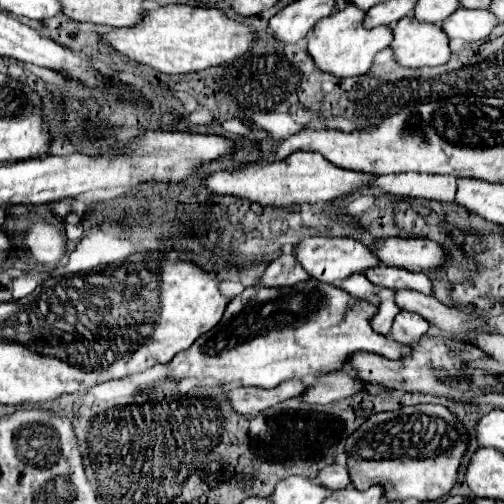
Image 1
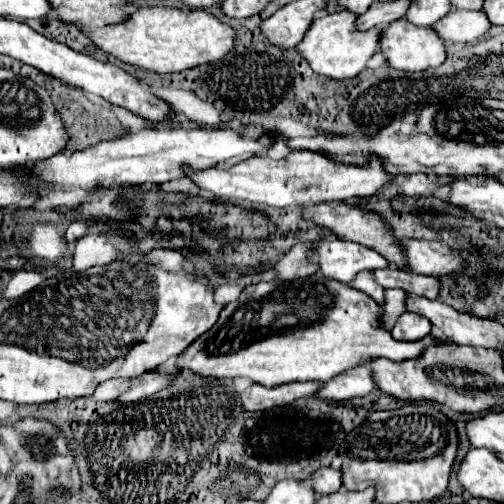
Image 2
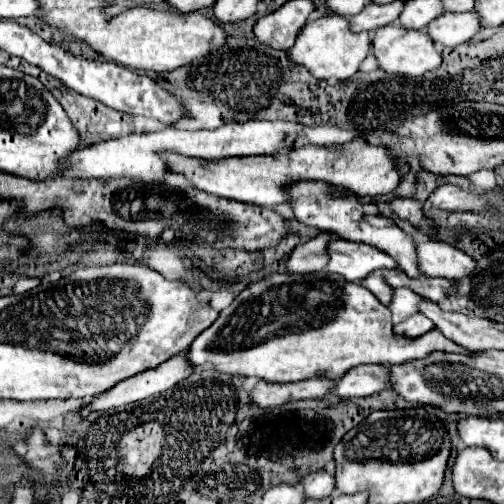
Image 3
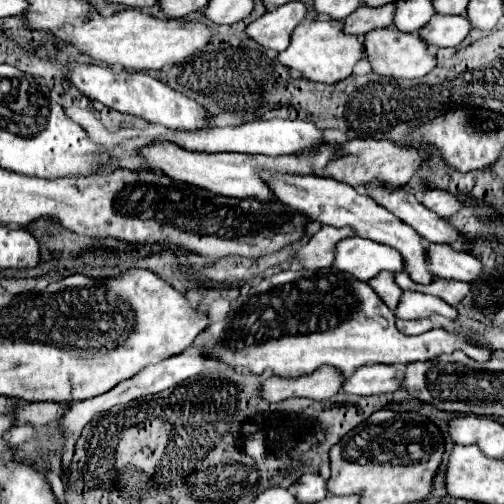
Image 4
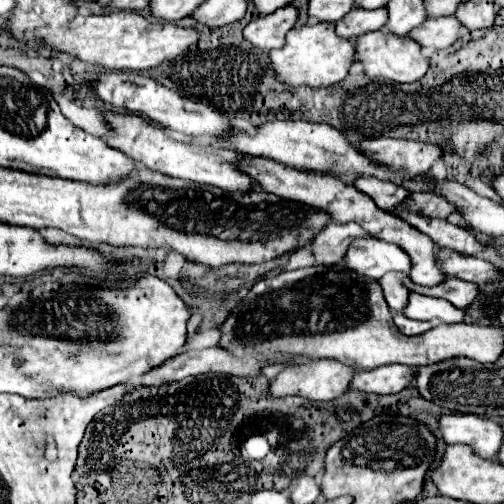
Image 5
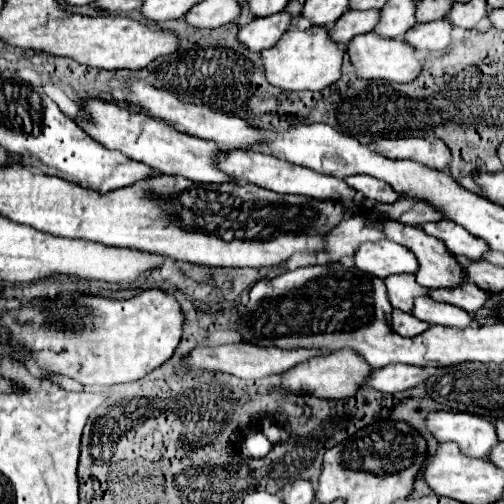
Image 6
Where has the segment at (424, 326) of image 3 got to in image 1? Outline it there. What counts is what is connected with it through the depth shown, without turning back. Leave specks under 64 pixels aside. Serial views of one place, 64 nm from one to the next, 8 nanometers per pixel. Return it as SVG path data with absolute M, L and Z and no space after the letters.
M402 310L396 318L394 318L394 324L392 324L392 338L400 344L410 344L414 340L420 340L426 330L428 330L428 322L420 316L420 314L414 314L414 312L406 312Z

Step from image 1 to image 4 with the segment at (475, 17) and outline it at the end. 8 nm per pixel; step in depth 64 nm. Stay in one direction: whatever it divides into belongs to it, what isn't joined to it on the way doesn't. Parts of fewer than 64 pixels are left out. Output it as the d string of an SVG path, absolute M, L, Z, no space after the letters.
M432 16L432 20L418 32L428 44L444 48L458 46L472 30L472 22L468 16Z

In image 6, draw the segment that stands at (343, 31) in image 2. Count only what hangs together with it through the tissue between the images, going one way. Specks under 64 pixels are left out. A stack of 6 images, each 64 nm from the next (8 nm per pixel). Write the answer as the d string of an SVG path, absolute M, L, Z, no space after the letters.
M310 26L306 30L288 30L274 48L262 52L268 80L282 90L324 90L342 78L346 48L330 38L326 26Z

